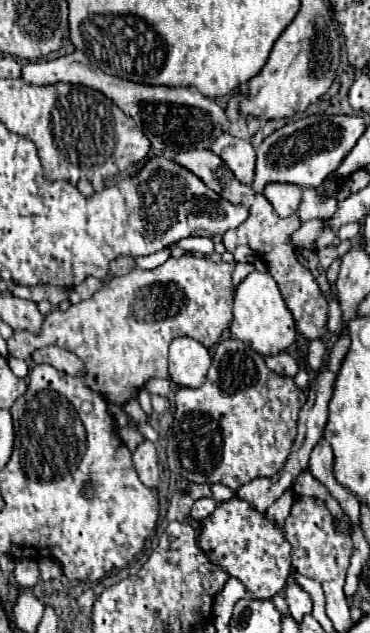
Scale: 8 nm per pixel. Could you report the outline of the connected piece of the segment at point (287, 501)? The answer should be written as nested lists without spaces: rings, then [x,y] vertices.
[[[291,489],[285,491],[285,493],[267,509],[267,517],[273,519],[273,521],[277,521],[277,525],[281,527],[283,521],[289,517],[289,507],[293,505],[295,499],[297,499],[297,495],[295,495]]]

